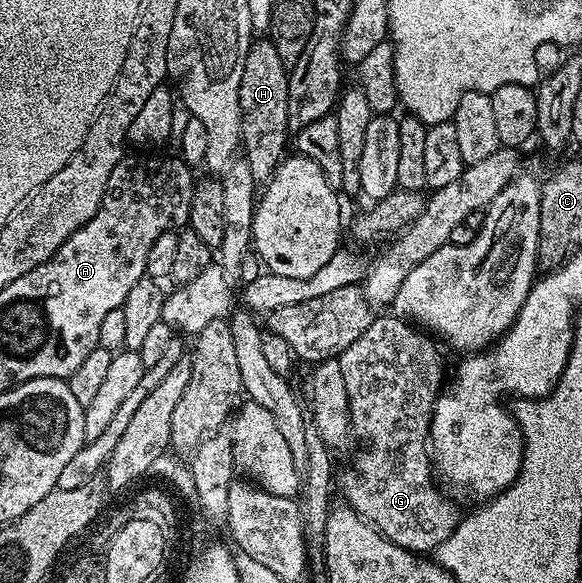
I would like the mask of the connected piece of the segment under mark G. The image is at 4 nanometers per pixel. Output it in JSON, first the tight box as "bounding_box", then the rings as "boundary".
{"bounding_box":[338,317,462,556],"boundary":[[[373,317],[370,328],[366,328],[366,332],[338,356],[340,371],[346,376],[352,433],[355,441],[364,445],[356,458],[356,470],[346,471],[341,478],[339,475],[338,486],[344,489],[343,501],[365,522],[371,522],[379,534],[389,542],[424,556],[434,552],[442,540],[456,531],[462,517],[455,504],[427,478],[428,470],[430,474],[434,466],[430,457],[432,407],[442,393],[444,358],[435,346],[437,343],[427,333],[403,318],[387,317]]]}

